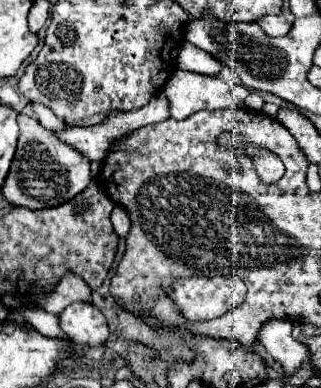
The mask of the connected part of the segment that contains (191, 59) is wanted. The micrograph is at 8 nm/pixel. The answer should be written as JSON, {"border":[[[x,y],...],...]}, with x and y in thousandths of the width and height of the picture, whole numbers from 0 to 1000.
{"border":[[[567,108],[567,119],[555,124],[548,160],[561,160],[555,170],[567,180],[592,180],[592,186],[642,191],[642,196],[673,196],[692,180],[692,160],[679,160],[660,139],[642,139],[636,129],[617,129],[592,108]]]}

